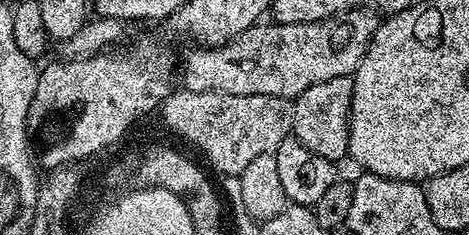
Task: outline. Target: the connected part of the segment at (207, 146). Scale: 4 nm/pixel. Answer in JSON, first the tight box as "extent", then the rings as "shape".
{"extent":[159,88,293,176],"shape":[[[177,88],[161,103],[159,115],[182,138],[190,142],[221,176],[240,176],[255,156],[274,153],[293,129],[293,104],[275,96],[239,96],[219,92],[191,92]]]}

